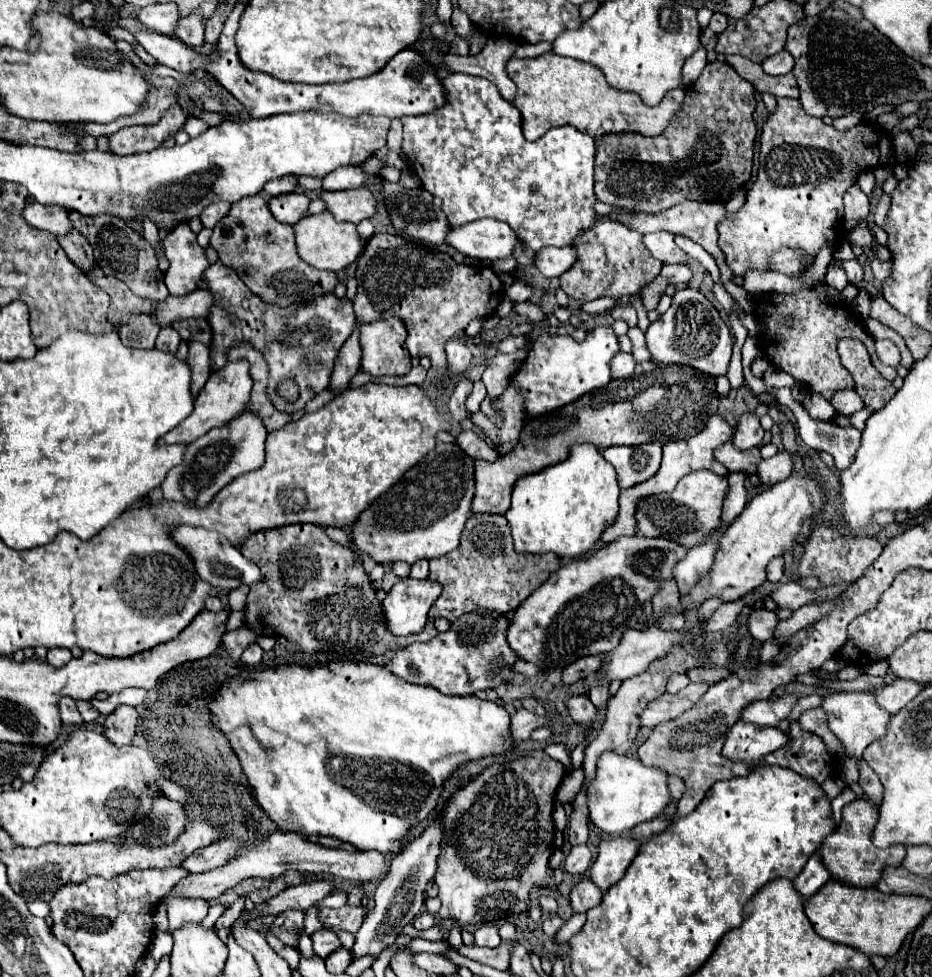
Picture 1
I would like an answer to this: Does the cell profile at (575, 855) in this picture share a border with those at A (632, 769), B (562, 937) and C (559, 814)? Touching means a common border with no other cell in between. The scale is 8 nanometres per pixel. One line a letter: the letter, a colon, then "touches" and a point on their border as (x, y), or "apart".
A: apart
B: apart
C: apart

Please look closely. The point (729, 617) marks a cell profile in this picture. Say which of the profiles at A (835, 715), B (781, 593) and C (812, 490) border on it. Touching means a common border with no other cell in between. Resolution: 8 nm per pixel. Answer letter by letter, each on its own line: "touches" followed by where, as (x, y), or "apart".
A: apart
B: apart
C: touches (733, 600)

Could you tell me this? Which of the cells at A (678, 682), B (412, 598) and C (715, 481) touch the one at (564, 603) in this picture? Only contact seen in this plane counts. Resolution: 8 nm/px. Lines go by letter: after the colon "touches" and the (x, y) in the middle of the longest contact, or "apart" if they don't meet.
A: apart
B: apart
C: touches (664, 538)

